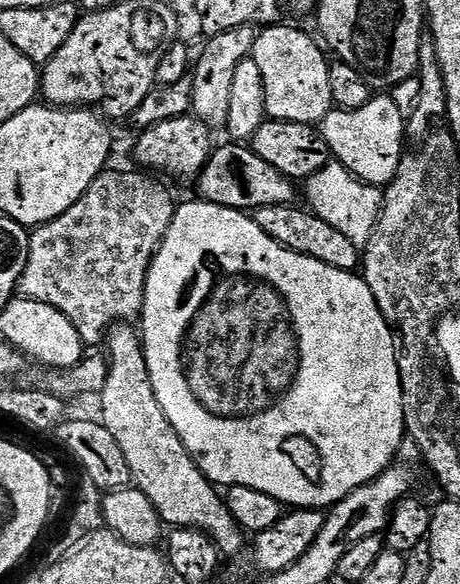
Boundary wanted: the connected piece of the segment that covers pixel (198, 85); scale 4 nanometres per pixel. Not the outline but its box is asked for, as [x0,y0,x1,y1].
[193,26,257,131]

